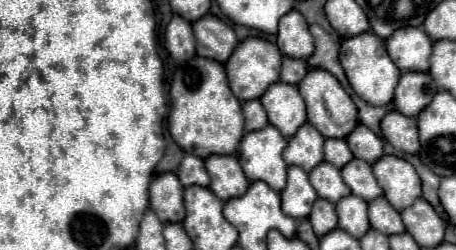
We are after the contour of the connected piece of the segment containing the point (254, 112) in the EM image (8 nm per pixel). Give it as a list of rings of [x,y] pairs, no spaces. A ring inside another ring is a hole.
[[[259,99],[253,101],[245,101],[243,103],[243,115],[245,115],[245,129],[253,131],[253,129],[263,129],[269,121],[265,117],[265,109],[261,109]]]

